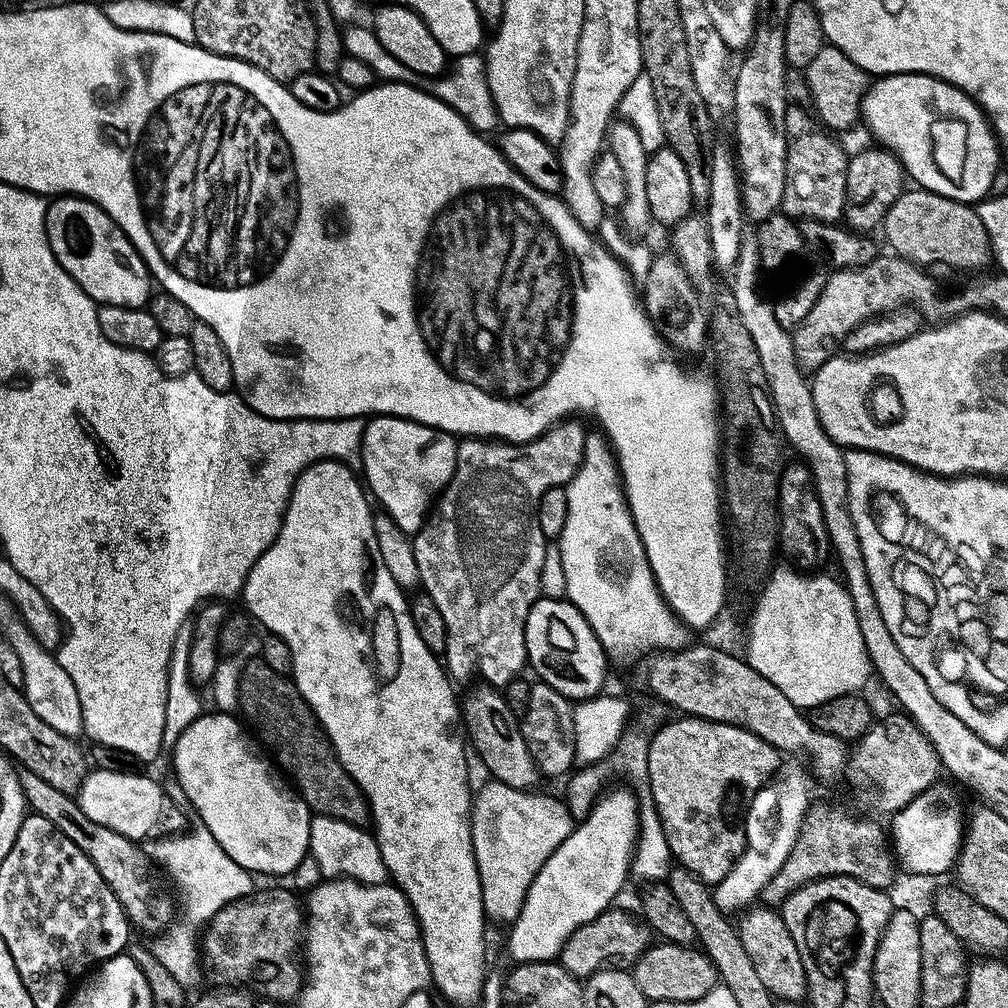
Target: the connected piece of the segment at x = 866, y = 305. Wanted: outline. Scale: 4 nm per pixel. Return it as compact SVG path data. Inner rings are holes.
M879 258L860 269L833 271L828 276L826 290L818 298L818 306L806 318L802 327L795 329L792 337L800 367L804 370L821 368L843 349L846 338L858 326L878 316L888 316L905 306L915 306L931 314L936 308L936 284L925 269L908 263L907 260Z

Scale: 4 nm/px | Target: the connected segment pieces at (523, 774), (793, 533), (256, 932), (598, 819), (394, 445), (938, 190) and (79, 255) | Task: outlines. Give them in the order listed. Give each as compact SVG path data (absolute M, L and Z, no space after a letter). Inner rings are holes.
M480 684L462 704L462 722L473 751L477 752L497 783L520 791L533 791L542 782L540 770L525 742L519 719L512 714L505 695L491 685Z
M789 463L784 470L779 486L779 516L781 547L786 548L792 561L799 569L810 572L817 565L831 561L832 549L827 534L823 508L817 494L812 473L805 463Z
M274 888L263 898L254 896L228 904L209 927L210 966L215 980L227 987L256 984L257 993L262 992L279 1006L297 1003L306 983L300 949L305 924L301 901L299 904L295 894L284 888Z
M612 792L607 796L608 793L593 807L588 819L570 834L570 838L566 838L566 842L562 842L560 849L538 874L534 886L530 886L522 914L511 925L512 937L508 940L508 952L516 959L517 965L555 961L561 955L567 940L579 928L594 922L617 903L616 895L623 890L624 883L630 880L630 869L640 835L642 804L641 801L636 801L632 792Z
M378 416L367 421L362 445L362 476L366 481L367 491L379 507L380 504L384 507L381 509L405 535L411 538L420 535L420 531L428 523L434 501L453 483L457 471L457 445L455 436L441 434L435 428L428 428L425 424L416 424L412 420L403 420L397 416Z
M886 76L869 87L862 120L876 135L875 143L891 152L903 171L909 177L912 175L923 191L969 206L979 205L993 195L992 183L996 180L1002 155L1000 141L983 108L961 88L937 80L935 76Z
M74 196L49 203L46 230L60 265L100 306L144 308L154 295L154 281L130 238L96 204ZM153 288L153 289L152 289Z

